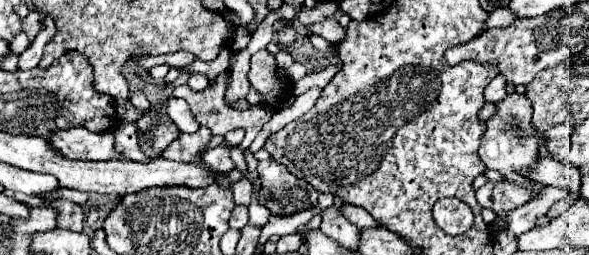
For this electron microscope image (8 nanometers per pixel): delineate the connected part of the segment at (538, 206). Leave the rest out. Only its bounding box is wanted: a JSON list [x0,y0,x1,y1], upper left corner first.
[500,188,568,234]

